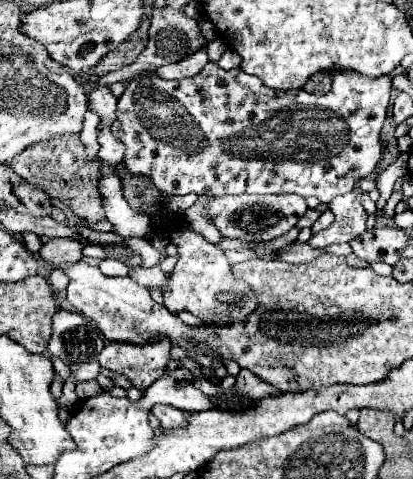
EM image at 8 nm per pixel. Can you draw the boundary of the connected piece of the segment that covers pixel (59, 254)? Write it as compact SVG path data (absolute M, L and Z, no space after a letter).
M53 237L47 243L43 243L39 255L45 261L55 261L55 265L59 265L67 261L79 261L83 257L83 247L85 247L85 241L81 239Z

